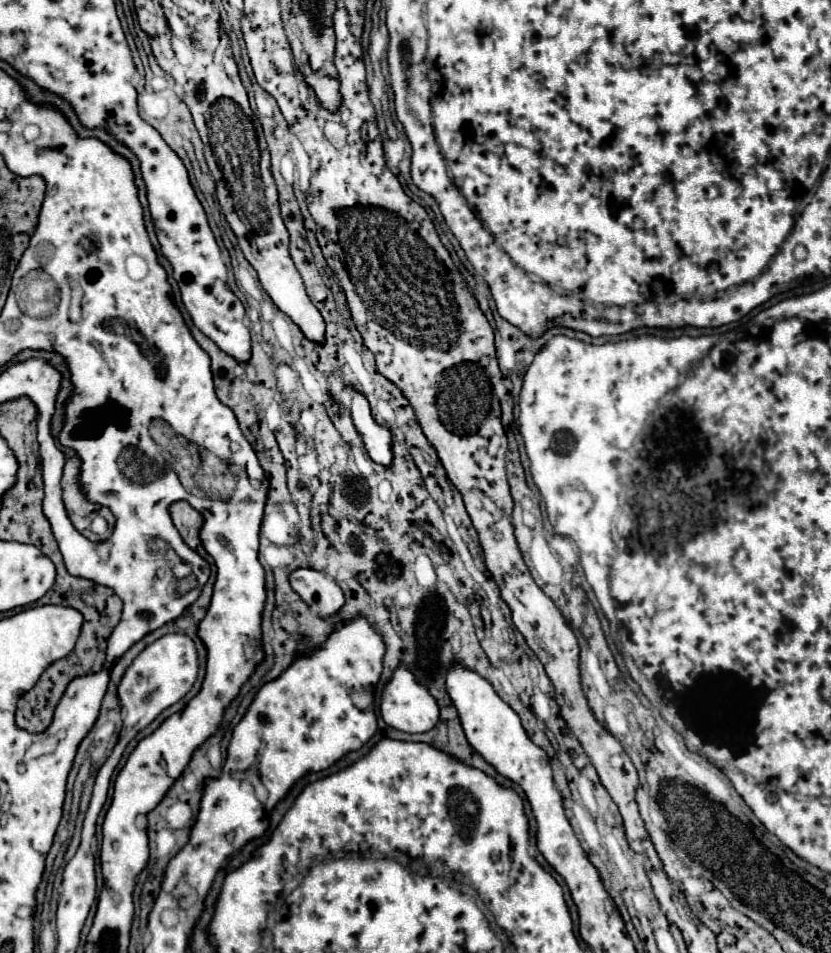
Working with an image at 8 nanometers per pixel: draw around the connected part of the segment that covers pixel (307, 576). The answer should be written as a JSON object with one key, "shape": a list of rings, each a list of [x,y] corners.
{"shape":[[[296,569],[290,573],[292,589],[308,603],[318,617],[328,619],[336,615],[344,605],[344,593],[328,575],[314,569]]]}

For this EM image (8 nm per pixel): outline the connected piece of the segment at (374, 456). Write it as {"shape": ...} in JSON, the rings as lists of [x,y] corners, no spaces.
{"shape":[[[354,391],[350,409],[352,409],[354,425],[364,439],[370,459],[382,467],[390,467],[392,465],[392,435],[390,435],[390,431],[372,419],[370,405],[362,393]]]}

